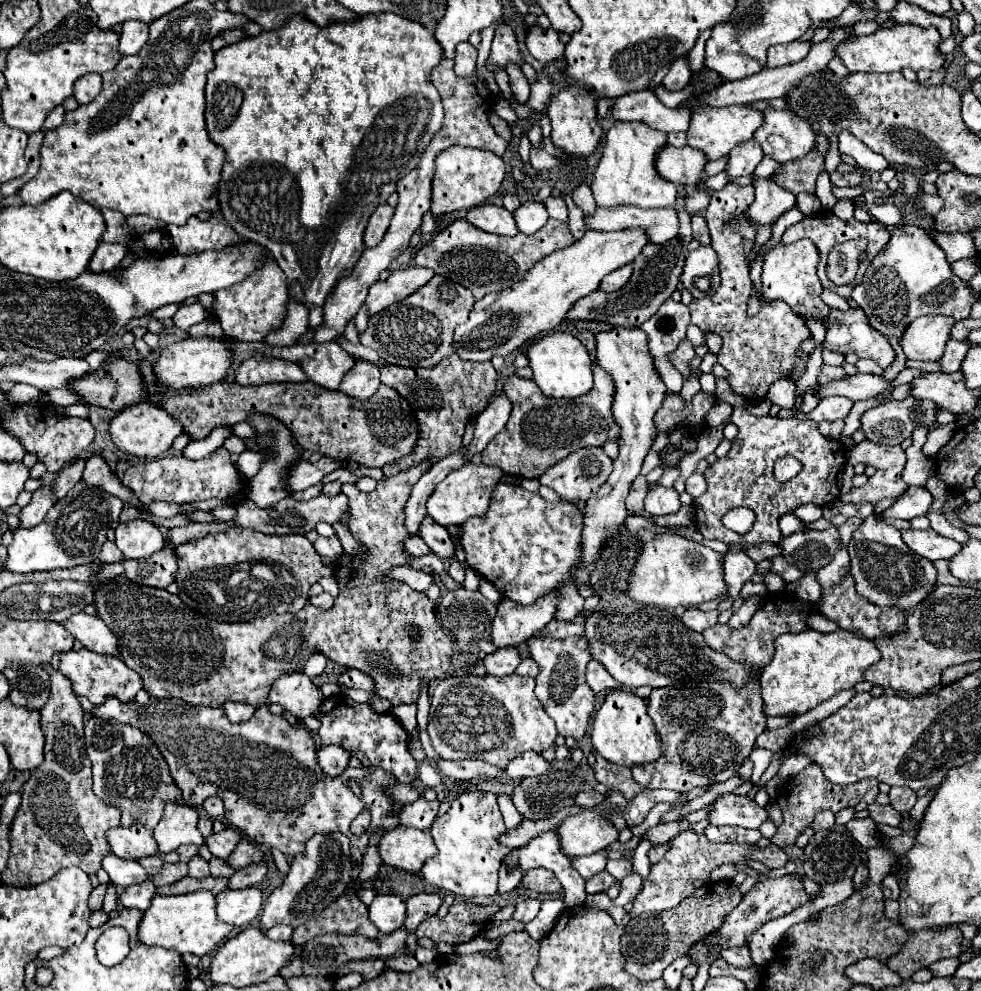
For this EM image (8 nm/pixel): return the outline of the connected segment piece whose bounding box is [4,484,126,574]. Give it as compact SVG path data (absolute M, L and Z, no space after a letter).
M76 484L64 498L64 504L60 502L52 506L42 524L14 532L14 542L8 546L8 560L4 568L24 574L34 570L74 568L78 564L90 564L98 560L102 544L106 542L106 532L118 524L118 514L124 504L126 502L108 496L108 492L100 488Z

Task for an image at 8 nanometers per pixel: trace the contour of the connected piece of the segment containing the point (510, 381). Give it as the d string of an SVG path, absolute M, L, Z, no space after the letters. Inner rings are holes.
M596 362L594 370L592 392L576 400L548 398L532 380L510 374L504 380L502 390L512 402L512 414L504 432L500 432L500 436L496 436L496 440L492 440L492 444L488 444L488 448L482 452L482 462L486 466L498 466L510 476L538 478L546 468L556 464L556 460L568 456L568 452L580 450L584 446L602 446L606 440L616 440L618 428L610 412L614 392L612 380L608 380L604 370L596 368Z

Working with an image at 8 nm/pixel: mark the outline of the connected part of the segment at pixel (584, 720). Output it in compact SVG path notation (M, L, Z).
M532 636L528 640L532 658L540 664L540 674L536 676L536 696L544 706L546 714L556 722L558 734L572 736L580 740L586 732L590 714L594 710L594 692L588 688L584 672L590 662L590 652L586 648L584 636L574 636L566 640L550 640Z

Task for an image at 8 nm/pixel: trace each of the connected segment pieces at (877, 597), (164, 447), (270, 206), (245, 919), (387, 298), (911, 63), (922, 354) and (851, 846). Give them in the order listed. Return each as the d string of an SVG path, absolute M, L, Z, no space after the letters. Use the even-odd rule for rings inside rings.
M868 516L850 540L850 566L856 578L856 590L878 606L898 606L904 612L916 606L936 586L936 568L930 560L916 556L900 538L900 530L888 526L878 516Z
M140 402L140 404L124 408L110 422L110 436L112 436L114 446L136 458L164 456L170 450L174 438L180 434L182 434L182 424L176 418L172 418L168 412L164 412L162 408L148 402Z
M392 12L368 14L356 22L332 24L326 28L312 24L310 20L304 20L302 16L292 16L292 20L288 20L284 28L262 32L260 36L240 40L216 52L214 56L216 68L208 72L208 82L206 82L206 114L204 116L206 116L206 130L208 130L210 140L218 144L220 148L224 148L226 152L222 178L216 190L220 214L234 228L236 234L244 236L244 240L260 244L272 254L276 264L288 276L288 284L292 280L300 280L304 284L306 306L312 306L312 304L322 306L328 292L334 288L336 280L340 280L340 276L346 276L356 266L356 260L360 260L364 252L362 234L368 224L368 218L378 206L386 204L392 192L396 192L398 180L418 166L422 152L430 144L432 136L440 130L444 110L442 110L440 96L430 80L432 68L440 60L442 60L442 48L434 40L434 34L428 32L422 24L406 20Z
M256 886L242 890L224 890L216 896L216 914L222 922L246 926L262 908L262 892Z
M408 266L408 268L394 270L386 280L378 280L376 284L370 286L368 296L366 296L368 318L372 318L380 310L388 308L390 304L404 300L406 296L416 292L420 286L424 286L432 276L434 276L434 272L428 268Z
M900 24L894 28L880 28L874 34L868 36L854 36L848 38L846 42L836 46L836 56L844 62L844 66L850 72L900 72L904 68L910 70L932 70L938 72L944 66L944 56L938 52L938 44L940 44L940 34L936 28L920 28L920 26L910 26L910 24Z
M920 316L906 330L900 340L902 352L908 360L938 360L950 340L952 316Z
M834 826L830 830L822 830L816 832L808 846L804 848L804 856L802 856L802 866L804 866L804 874L818 882L818 884L832 884L838 882L842 878L852 878L856 868L862 864L862 846L854 840L854 836L848 832L846 826Z

